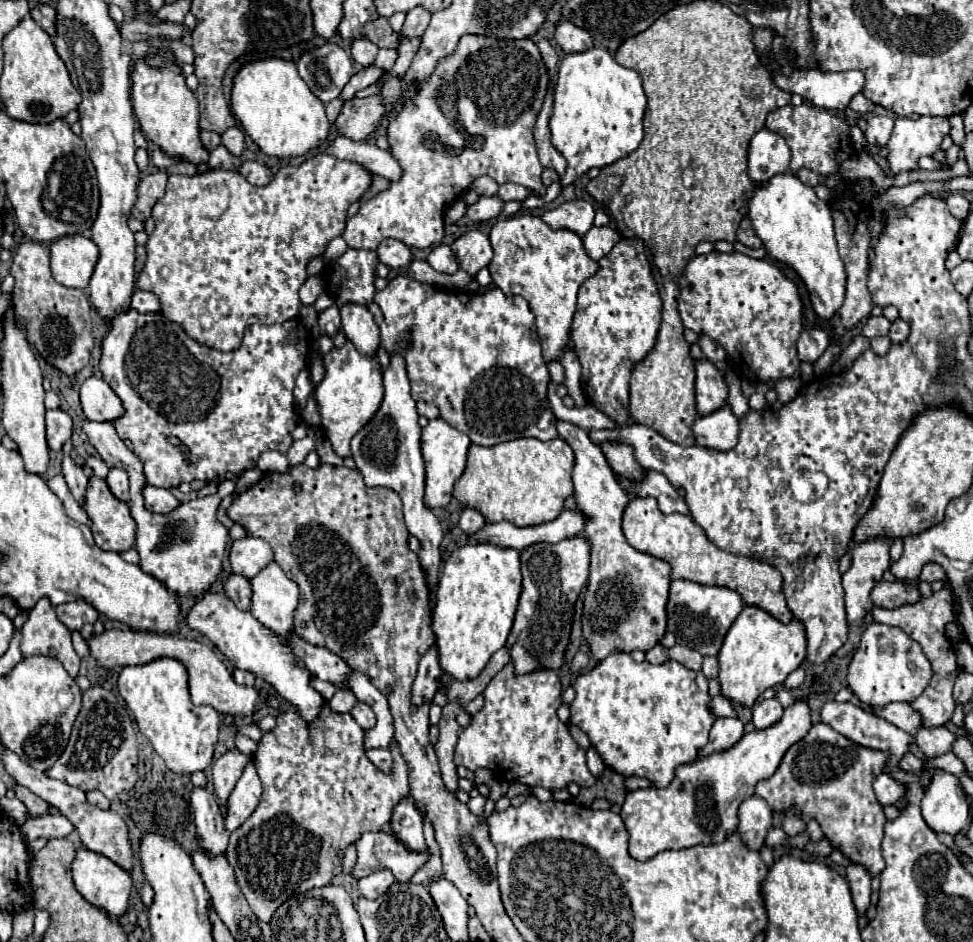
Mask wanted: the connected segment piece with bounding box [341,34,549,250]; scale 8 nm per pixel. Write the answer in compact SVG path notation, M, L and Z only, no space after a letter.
M465 34L457 50L441 58L435 72L417 86L411 98L407 98L401 110L389 120L387 140L389 152L401 166L401 178L389 182L389 188L361 204L359 212L345 222L343 240L349 248L357 250L375 250L383 238L395 238L407 244L409 248L435 248L443 240L443 216L461 194L465 194L473 180L479 176L491 176L497 184L513 182L521 184L539 196L545 194L541 184L543 166L537 158L533 126L541 110L549 76L543 66L541 54L533 40L501 40L477 34Z

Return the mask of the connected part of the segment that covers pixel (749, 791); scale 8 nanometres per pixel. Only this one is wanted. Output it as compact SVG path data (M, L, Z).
M803 700L785 708L783 718L767 730L753 730L745 734L733 748L699 758L693 764L675 768L675 778L667 788L639 788L627 792L621 806L621 818L629 830L629 854L647 862L663 850L681 850L697 844L723 842L739 824L739 804L753 796L759 780L769 778L779 768L783 754L797 738L803 738L811 726L809 708Z

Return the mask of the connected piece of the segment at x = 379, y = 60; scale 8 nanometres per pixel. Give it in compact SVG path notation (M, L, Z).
M379 50L379 54L377 54L377 58L375 58L375 64L373 64L373 66L387 70L387 68L391 68L391 66L393 66L393 62L397 60L397 56L399 56L399 52L397 52L397 50Z

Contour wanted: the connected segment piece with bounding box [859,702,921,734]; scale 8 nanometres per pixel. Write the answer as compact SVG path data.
M859 702L859 706L865 712L871 712L871 714L877 714L879 718L885 718L887 722L891 722L897 728L905 730L907 734L915 734L917 728L921 726L919 714L915 714L915 710L911 710L911 704L905 704L905 702L893 702L893 704L881 706L881 708L865 704L865 702Z

